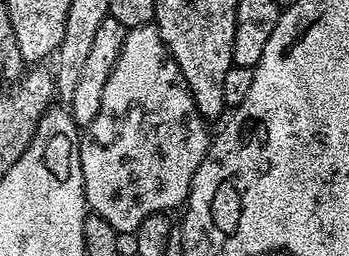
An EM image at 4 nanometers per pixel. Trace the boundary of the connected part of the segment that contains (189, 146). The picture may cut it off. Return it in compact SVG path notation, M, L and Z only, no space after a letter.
M153 23L128 28L119 61L115 61L115 69L107 77L99 113L95 113L95 121L84 128L81 136L81 168L88 210L108 221L111 229L129 237L146 217L172 212L172 207L180 208L189 197L191 181L203 157L209 152L211 131L205 127L207 121L195 109L187 81L175 57L171 57L161 30Z

